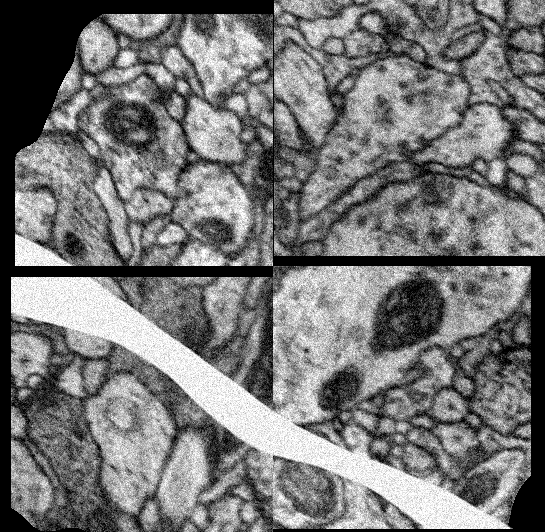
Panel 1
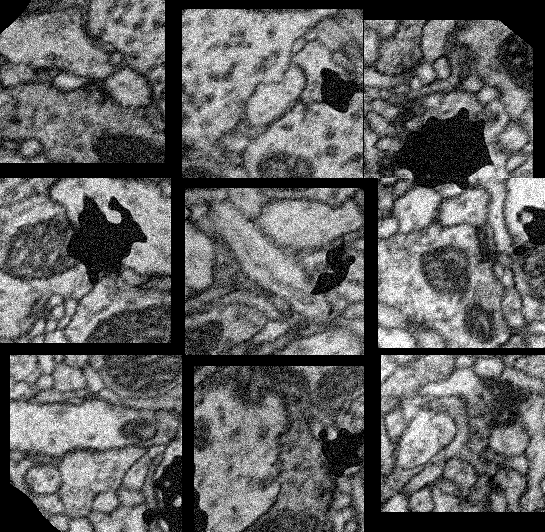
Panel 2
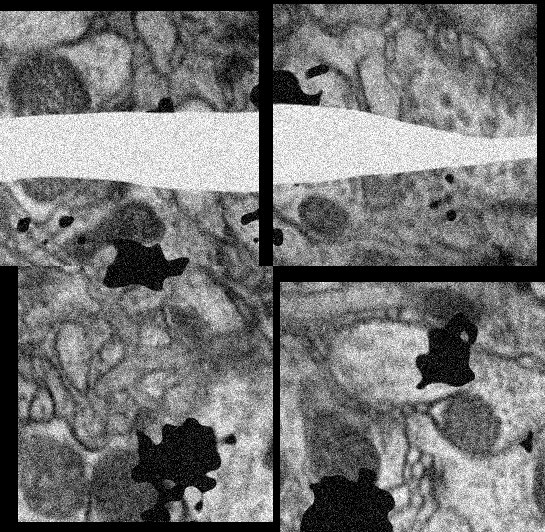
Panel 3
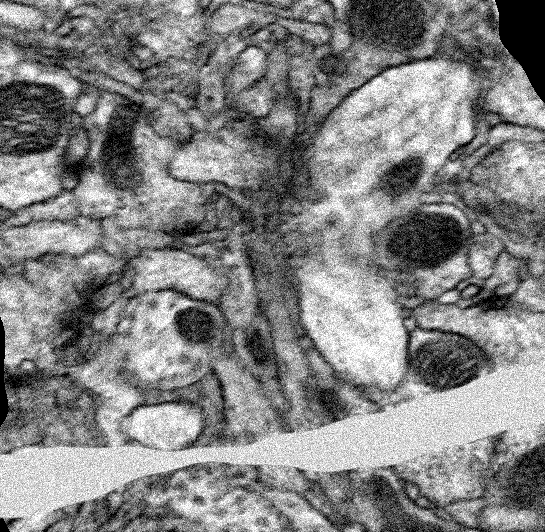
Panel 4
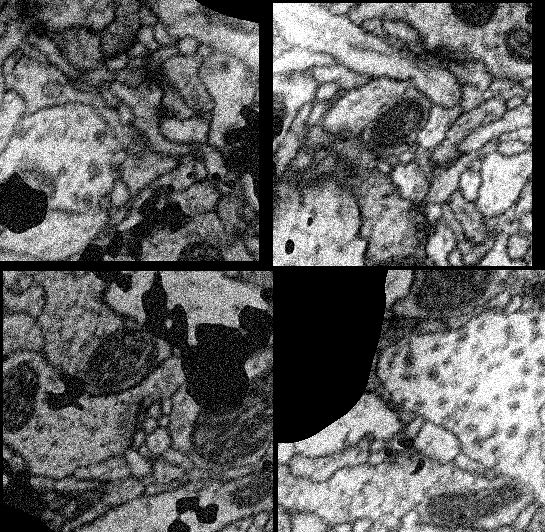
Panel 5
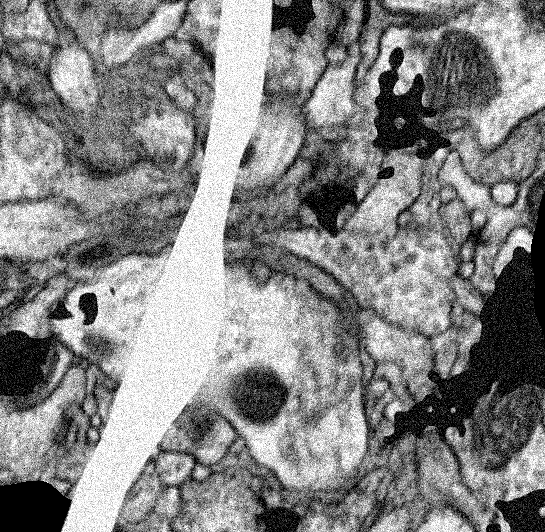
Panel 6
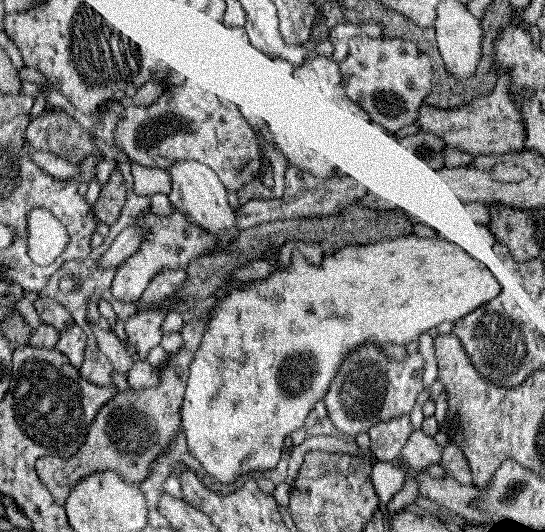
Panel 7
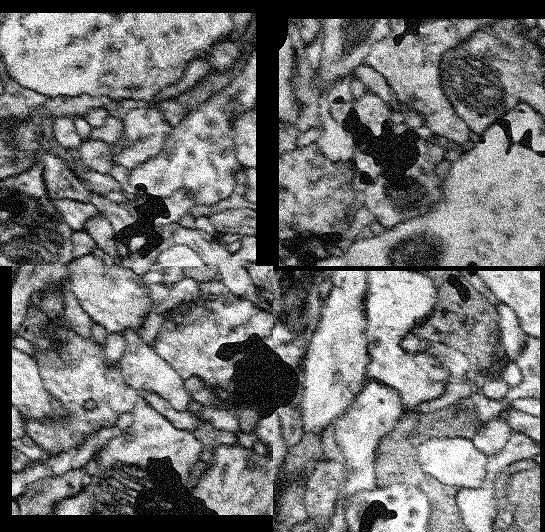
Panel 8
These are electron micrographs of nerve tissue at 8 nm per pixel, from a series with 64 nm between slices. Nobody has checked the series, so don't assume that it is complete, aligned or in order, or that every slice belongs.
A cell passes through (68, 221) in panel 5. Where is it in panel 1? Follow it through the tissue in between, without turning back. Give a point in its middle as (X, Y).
(213, 205)

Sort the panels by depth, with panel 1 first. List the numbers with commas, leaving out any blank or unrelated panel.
1, 6, 8, 7, 4, 3, 2, 5

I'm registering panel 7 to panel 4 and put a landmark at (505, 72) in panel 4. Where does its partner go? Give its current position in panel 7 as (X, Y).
(230, 518)

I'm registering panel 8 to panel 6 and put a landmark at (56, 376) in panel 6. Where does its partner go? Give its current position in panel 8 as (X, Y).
(465, 110)

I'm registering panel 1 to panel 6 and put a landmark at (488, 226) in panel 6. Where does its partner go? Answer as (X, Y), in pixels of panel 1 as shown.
(386, 18)

